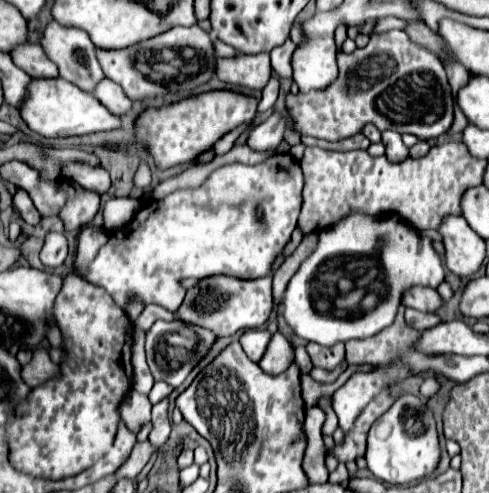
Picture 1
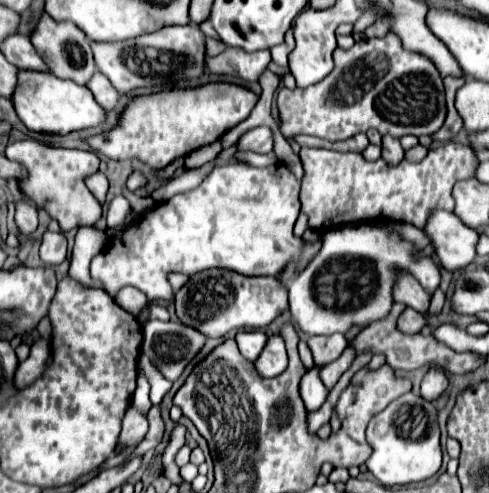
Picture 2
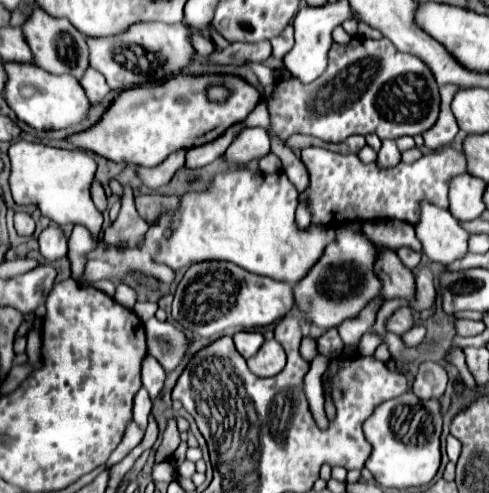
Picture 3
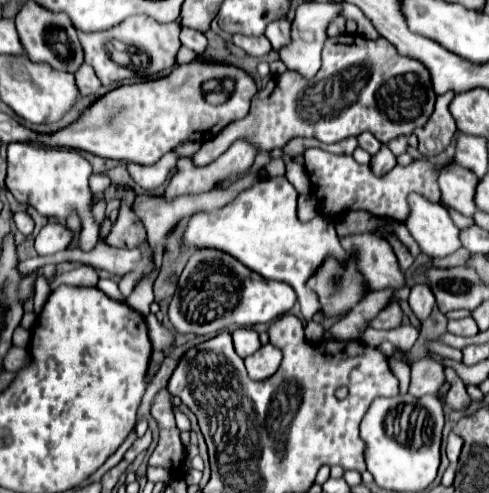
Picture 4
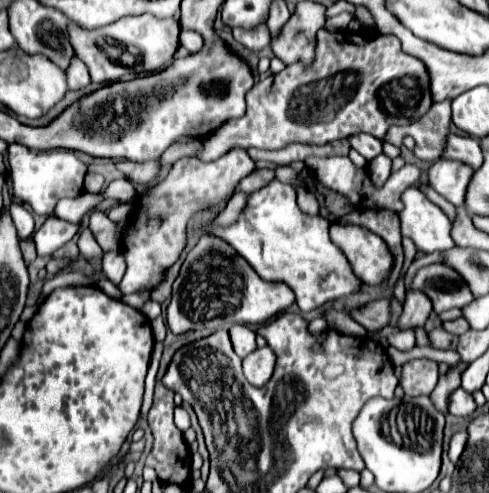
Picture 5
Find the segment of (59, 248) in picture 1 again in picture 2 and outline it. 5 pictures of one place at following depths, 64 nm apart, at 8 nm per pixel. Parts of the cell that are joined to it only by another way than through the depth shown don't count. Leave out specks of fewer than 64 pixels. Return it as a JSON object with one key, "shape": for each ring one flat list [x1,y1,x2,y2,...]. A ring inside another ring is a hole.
{"shape":[[46,230,42,236,42,246,40,246,40,258,48,266,56,266,62,260,66,260,66,238,62,232,50,232]]}

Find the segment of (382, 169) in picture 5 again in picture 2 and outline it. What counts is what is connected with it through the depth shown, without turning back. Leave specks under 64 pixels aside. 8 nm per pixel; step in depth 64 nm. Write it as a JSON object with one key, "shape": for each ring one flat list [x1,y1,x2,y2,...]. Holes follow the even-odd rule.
{"shape":[[384,136,382,138,382,160,388,166,400,164,404,160,404,150,402,150,398,138,392,138,392,136]]}

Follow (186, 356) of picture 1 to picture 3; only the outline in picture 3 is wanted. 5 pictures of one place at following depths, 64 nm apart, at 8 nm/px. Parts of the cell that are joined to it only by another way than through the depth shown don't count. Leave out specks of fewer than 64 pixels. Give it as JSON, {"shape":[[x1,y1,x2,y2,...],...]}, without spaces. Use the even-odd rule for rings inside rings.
{"shape":[[156,316,146,320,144,328,148,340,148,354,152,354,166,372,174,370,180,364,184,350,188,348,184,332,170,322,160,322]]}

